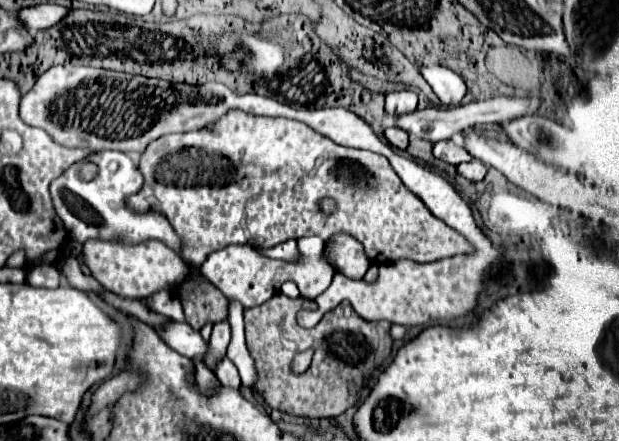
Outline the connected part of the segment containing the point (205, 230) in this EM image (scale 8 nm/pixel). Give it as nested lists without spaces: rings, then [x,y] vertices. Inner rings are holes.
[[[229,111],[215,125],[201,131],[163,135],[145,149],[139,171],[145,177],[145,185],[137,195],[129,197],[129,205],[135,211],[151,209],[163,213],[173,229],[183,235],[183,259],[195,267],[213,251],[227,245],[247,243],[251,247],[269,249],[287,239],[305,235],[317,235],[329,243],[339,233],[351,235],[363,243],[365,255],[373,263],[393,263],[399,259],[433,263],[475,251],[459,231],[435,219],[425,203],[415,197],[415,193],[407,191],[387,157],[337,145],[305,123],[285,117],[255,117],[243,111]],[[323,197],[337,201],[337,211],[331,217],[323,215],[317,207]]]

